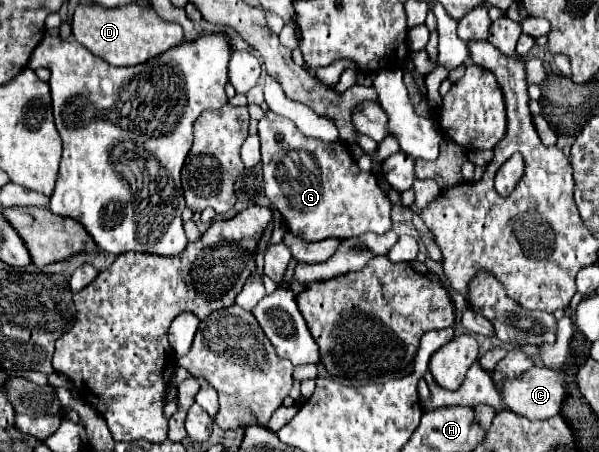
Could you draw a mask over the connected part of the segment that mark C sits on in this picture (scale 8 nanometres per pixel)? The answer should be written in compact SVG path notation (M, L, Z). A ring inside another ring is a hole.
M538 365L526 379L510 379L498 395L508 411L528 419L546 419L562 409L564 381L562 375Z

